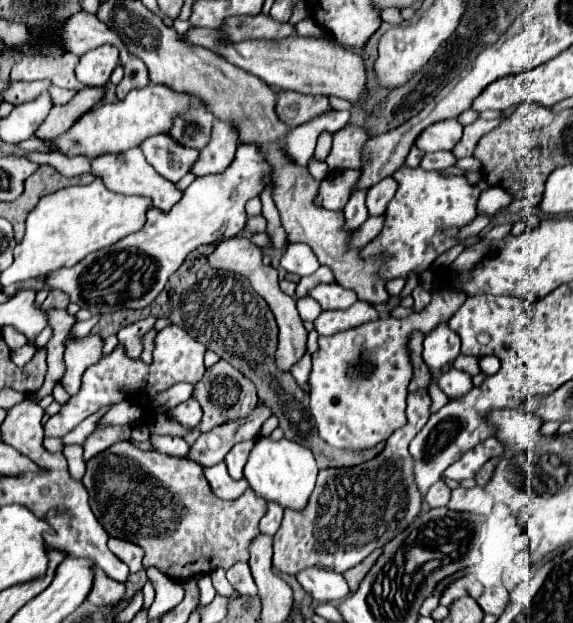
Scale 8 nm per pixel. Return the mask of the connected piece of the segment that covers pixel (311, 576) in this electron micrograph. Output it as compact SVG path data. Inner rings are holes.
M314 567L314 569L304 569L302 573L298 573L296 579L320 603L342 601L350 595L350 587L342 573Z

